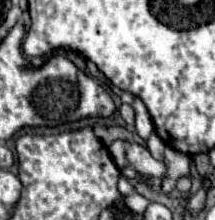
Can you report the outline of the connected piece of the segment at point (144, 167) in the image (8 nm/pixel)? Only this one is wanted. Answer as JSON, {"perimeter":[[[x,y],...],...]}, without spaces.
{"perimeter":[[[136,142],[128,146],[126,158],[128,158],[128,164],[134,166],[140,174],[146,174],[146,176],[152,176],[152,178],[156,178],[156,176],[160,178],[166,172],[166,164],[154,160],[150,150],[140,146],[140,144],[136,144]]]}

